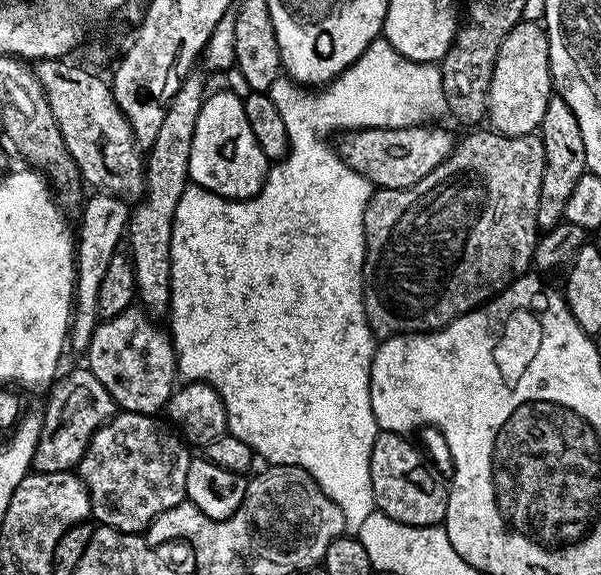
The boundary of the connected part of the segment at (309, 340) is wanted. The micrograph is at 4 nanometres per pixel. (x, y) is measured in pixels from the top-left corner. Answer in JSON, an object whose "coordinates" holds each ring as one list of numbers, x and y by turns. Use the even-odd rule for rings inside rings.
{"coordinates":[[384,38,369,41,364,54,359,56,357,62,345,65,323,88,326,88,323,92,294,92,290,96,291,106,302,108,302,166,293,158,277,161,267,171,264,186,251,200,225,200,223,196,218,196,196,183,187,184,174,215,174,233,170,247,172,278,168,331,174,341,174,355,178,358,178,376,186,382,198,381,207,384,218,392,226,411,229,435,240,438,240,442,248,442,254,453,261,459,262,456,266,459,267,465,300,466,315,480,320,490,324,490,324,494,332,498,336,506,340,506,344,514,346,532,356,534,360,526,364,526,368,514,376,510,370,459,372,446,380,431,372,414,370,397,370,367,374,361,376,337,366,321,366,302,362,299,362,267,366,261,364,210,372,195,372,185,360,174,356,174,356,170,349,168,333,147,329,148,322,141,322,132,345,134,360,128,413,128,437,121,434,120,437,116,445,117,448,109,441,67,438,64,421,64,404,58]]}

